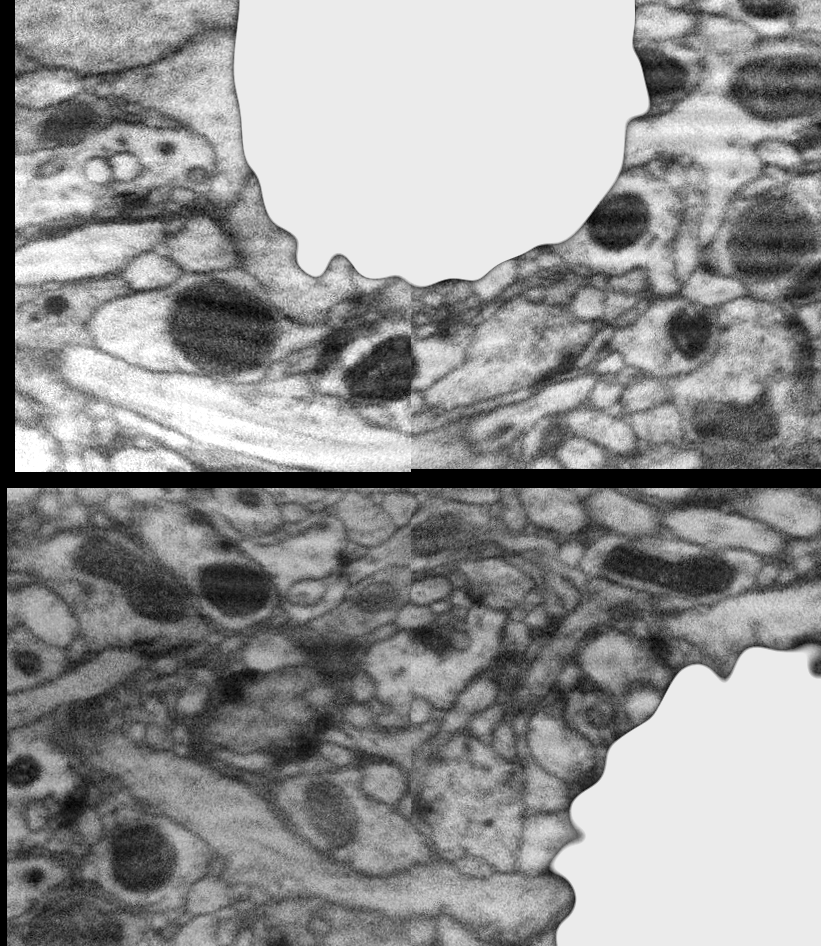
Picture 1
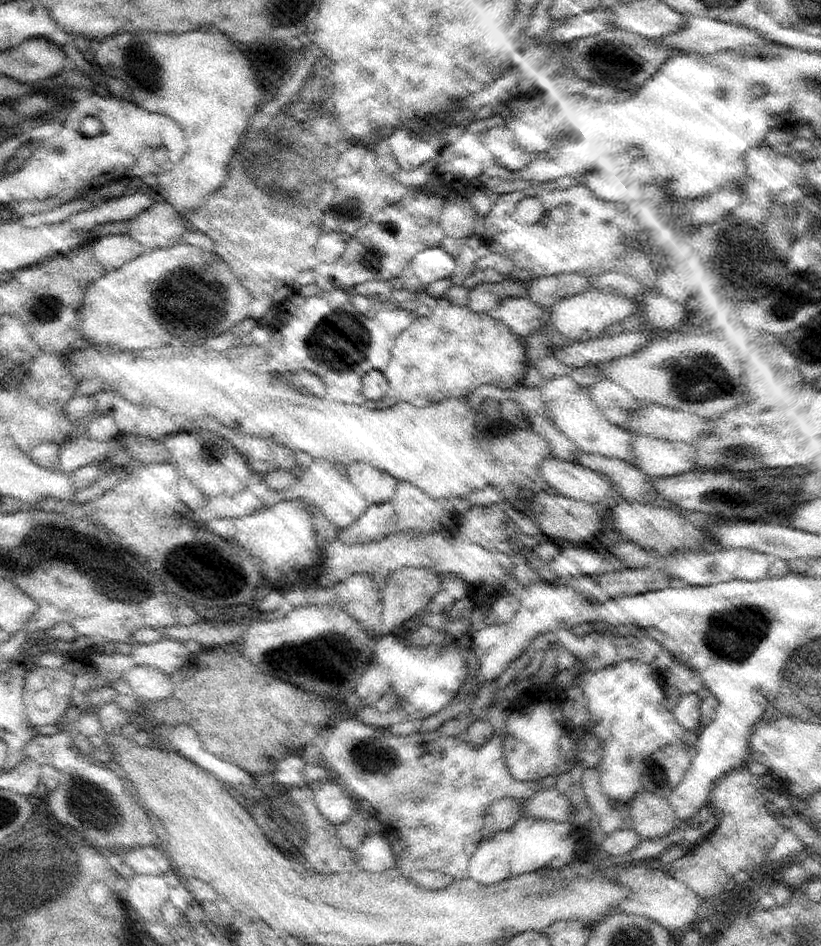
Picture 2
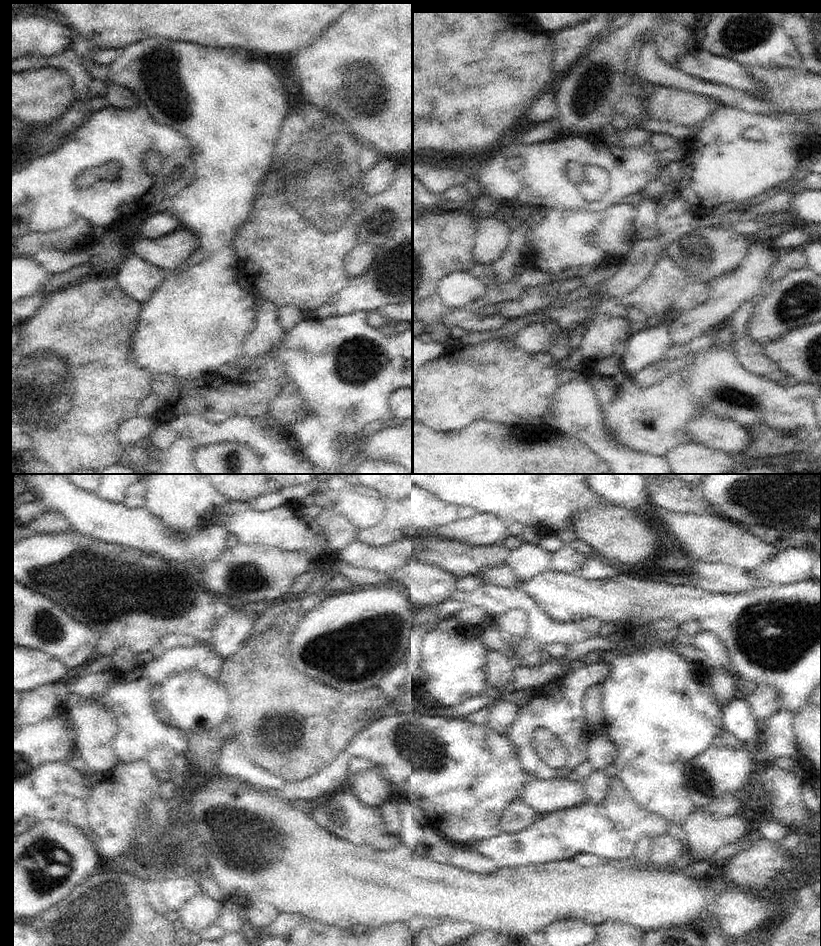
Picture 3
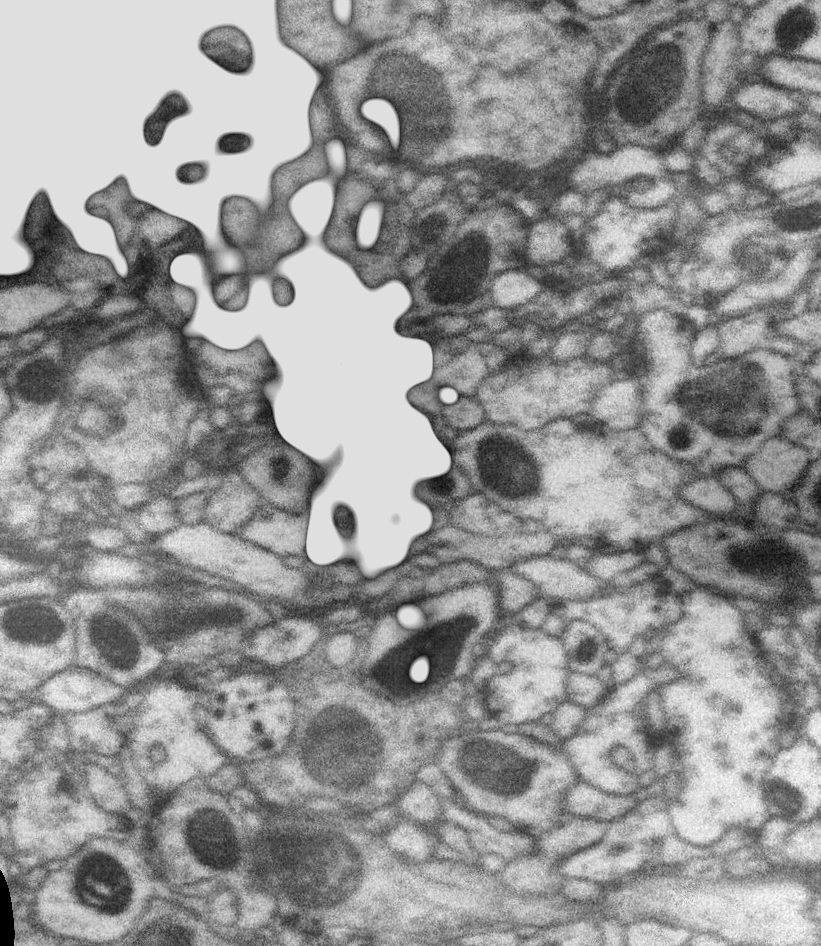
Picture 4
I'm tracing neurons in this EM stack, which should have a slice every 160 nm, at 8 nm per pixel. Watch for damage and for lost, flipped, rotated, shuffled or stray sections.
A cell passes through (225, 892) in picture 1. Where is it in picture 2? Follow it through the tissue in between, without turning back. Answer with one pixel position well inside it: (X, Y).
(150, 861)

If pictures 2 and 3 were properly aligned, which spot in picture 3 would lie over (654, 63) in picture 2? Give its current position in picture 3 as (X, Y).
(691, 106)

